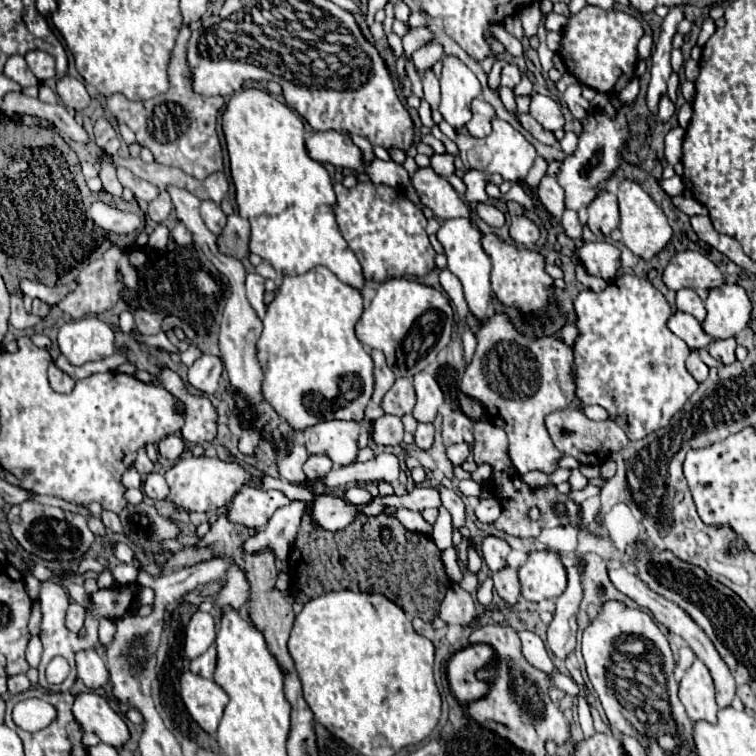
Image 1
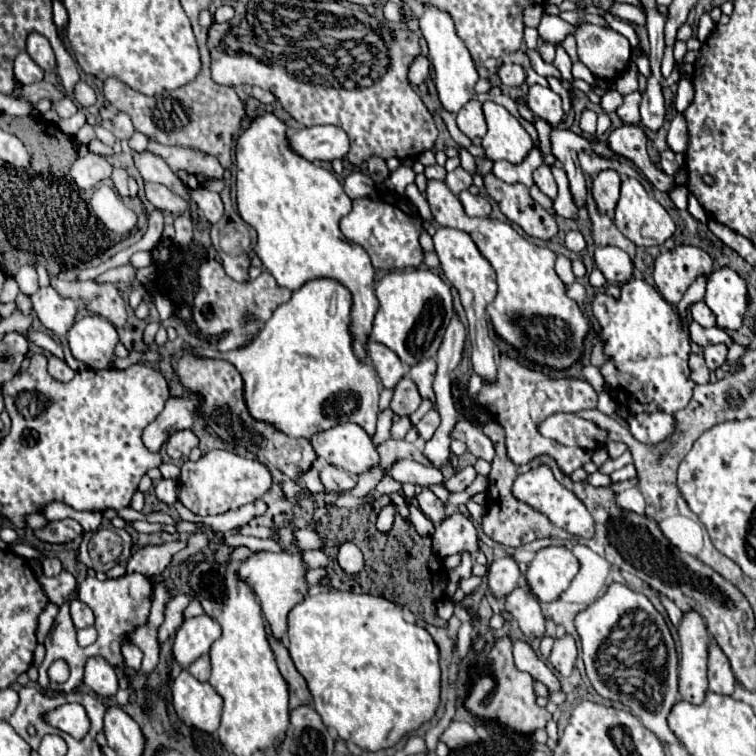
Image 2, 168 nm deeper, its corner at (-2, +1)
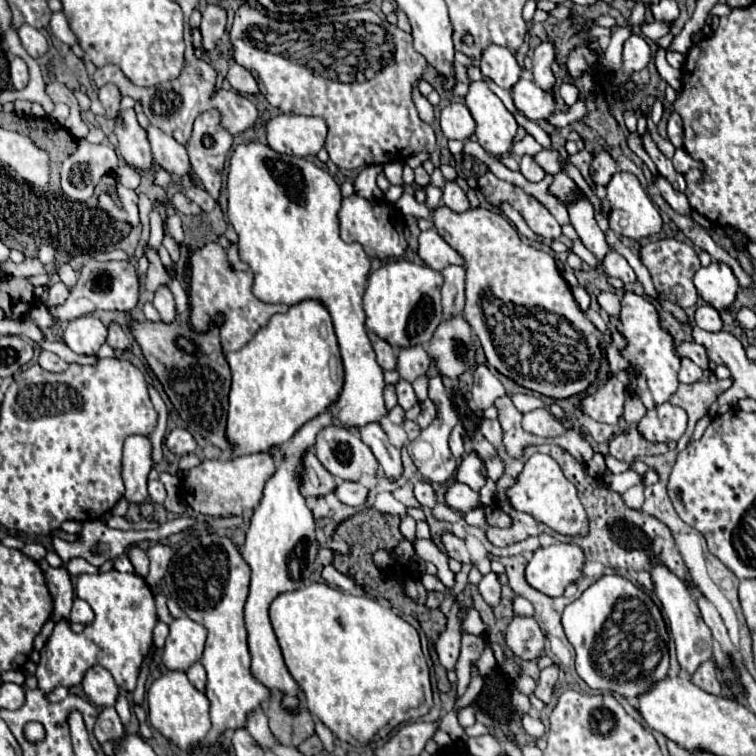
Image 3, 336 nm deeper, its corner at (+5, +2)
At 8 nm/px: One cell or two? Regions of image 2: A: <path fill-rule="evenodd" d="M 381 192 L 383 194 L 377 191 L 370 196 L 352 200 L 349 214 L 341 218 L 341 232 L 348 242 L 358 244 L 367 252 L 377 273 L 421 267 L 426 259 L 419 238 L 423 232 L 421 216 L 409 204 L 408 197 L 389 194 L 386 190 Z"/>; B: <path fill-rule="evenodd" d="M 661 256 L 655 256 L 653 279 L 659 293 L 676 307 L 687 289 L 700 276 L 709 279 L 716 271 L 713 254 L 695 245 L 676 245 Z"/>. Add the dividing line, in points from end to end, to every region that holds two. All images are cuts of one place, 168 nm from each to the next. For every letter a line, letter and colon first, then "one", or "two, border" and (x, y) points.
A: one
B: one

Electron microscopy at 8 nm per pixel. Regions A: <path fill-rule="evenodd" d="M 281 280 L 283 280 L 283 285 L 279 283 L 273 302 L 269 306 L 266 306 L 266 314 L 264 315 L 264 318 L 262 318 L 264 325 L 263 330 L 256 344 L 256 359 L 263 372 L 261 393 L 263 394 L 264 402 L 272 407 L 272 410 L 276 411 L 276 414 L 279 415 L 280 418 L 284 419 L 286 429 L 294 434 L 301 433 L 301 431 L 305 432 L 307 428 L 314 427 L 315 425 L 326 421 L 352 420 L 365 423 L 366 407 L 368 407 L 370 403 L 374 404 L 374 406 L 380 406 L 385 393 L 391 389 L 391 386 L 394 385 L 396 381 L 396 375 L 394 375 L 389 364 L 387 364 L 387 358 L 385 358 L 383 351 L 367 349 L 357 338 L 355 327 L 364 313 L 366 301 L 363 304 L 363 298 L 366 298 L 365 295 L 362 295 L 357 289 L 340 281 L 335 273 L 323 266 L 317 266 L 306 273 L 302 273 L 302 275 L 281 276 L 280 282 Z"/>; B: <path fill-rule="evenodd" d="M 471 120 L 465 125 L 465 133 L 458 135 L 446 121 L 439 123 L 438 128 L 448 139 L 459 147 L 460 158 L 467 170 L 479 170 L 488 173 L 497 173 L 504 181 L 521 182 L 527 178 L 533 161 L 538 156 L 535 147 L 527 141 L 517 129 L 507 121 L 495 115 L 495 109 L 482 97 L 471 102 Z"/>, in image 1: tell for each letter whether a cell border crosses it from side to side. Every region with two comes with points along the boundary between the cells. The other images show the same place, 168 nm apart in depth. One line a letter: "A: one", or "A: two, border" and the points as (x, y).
A: two, border (368, 349), (367, 351), (373, 362), (374, 376), (373, 390), (369, 399), (371, 402)
B: two, border (495, 116), (490, 119), (491, 129), (485, 136), (476, 137), (465, 133)

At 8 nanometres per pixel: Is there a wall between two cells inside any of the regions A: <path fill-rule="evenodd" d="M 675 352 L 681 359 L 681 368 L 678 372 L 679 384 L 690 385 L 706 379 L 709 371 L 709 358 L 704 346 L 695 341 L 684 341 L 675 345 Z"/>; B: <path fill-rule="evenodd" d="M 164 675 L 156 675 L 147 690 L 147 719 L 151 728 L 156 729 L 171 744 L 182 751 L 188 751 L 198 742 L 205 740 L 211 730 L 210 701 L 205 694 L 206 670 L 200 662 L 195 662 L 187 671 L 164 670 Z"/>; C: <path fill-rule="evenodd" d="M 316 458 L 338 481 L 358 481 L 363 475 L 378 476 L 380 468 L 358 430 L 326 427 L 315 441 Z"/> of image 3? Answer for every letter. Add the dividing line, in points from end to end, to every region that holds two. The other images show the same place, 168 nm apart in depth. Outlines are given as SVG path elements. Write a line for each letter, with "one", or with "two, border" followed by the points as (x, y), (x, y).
A: two, border (681, 360), (687, 357), (707, 373)
B: two, border (185, 671), (189, 682), (204, 693)
C: one

